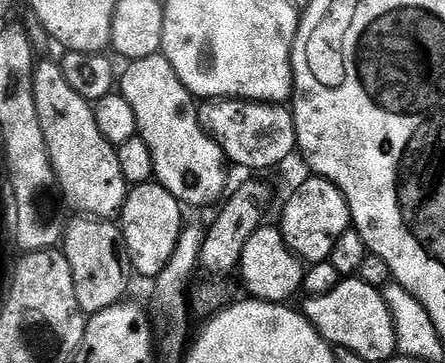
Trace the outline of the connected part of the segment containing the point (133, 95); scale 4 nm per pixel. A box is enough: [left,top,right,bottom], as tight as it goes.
[119,54,227,207]

